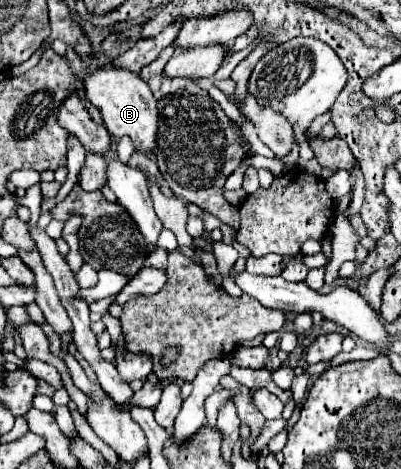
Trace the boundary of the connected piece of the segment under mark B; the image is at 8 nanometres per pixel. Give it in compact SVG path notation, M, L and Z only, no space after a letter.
M96 66L92 72L84 76L84 88L88 100L102 112L104 126L114 138L130 136L138 152L150 152L156 146L158 134L158 108L156 98L150 92L148 84L130 70L116 66Z

